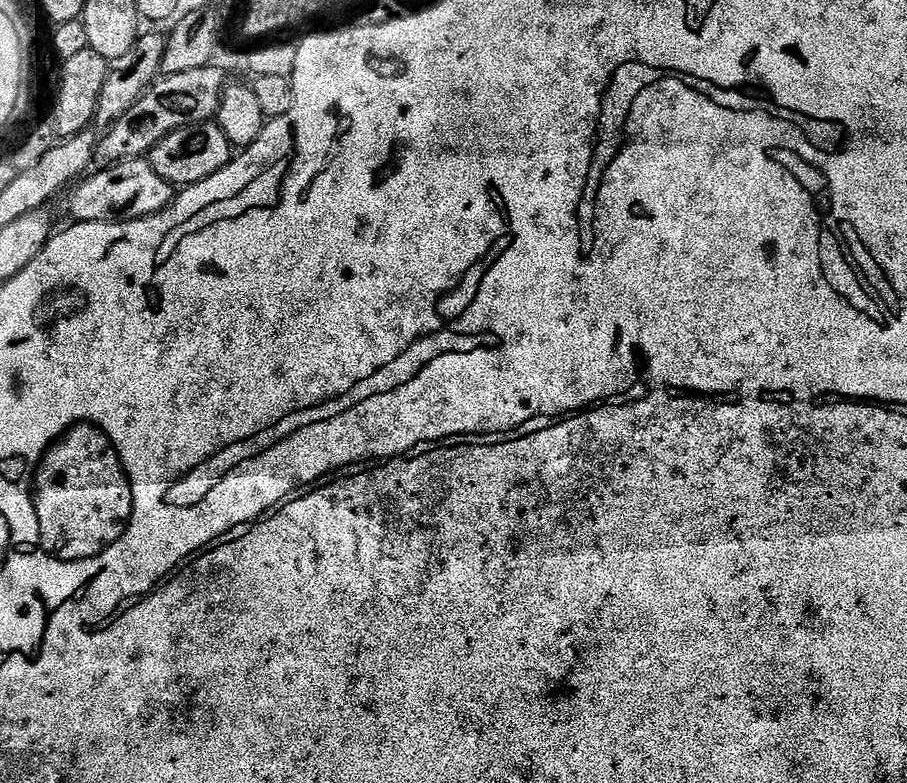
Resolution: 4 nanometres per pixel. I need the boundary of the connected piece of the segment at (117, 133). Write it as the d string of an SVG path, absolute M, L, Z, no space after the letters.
M209 66L186 70L186 74L161 75L144 97L99 137L96 160L104 166L120 160L138 160L147 157L152 148L174 130L209 123L220 106L220 93L226 84L226 80L216 76L214 69Z

